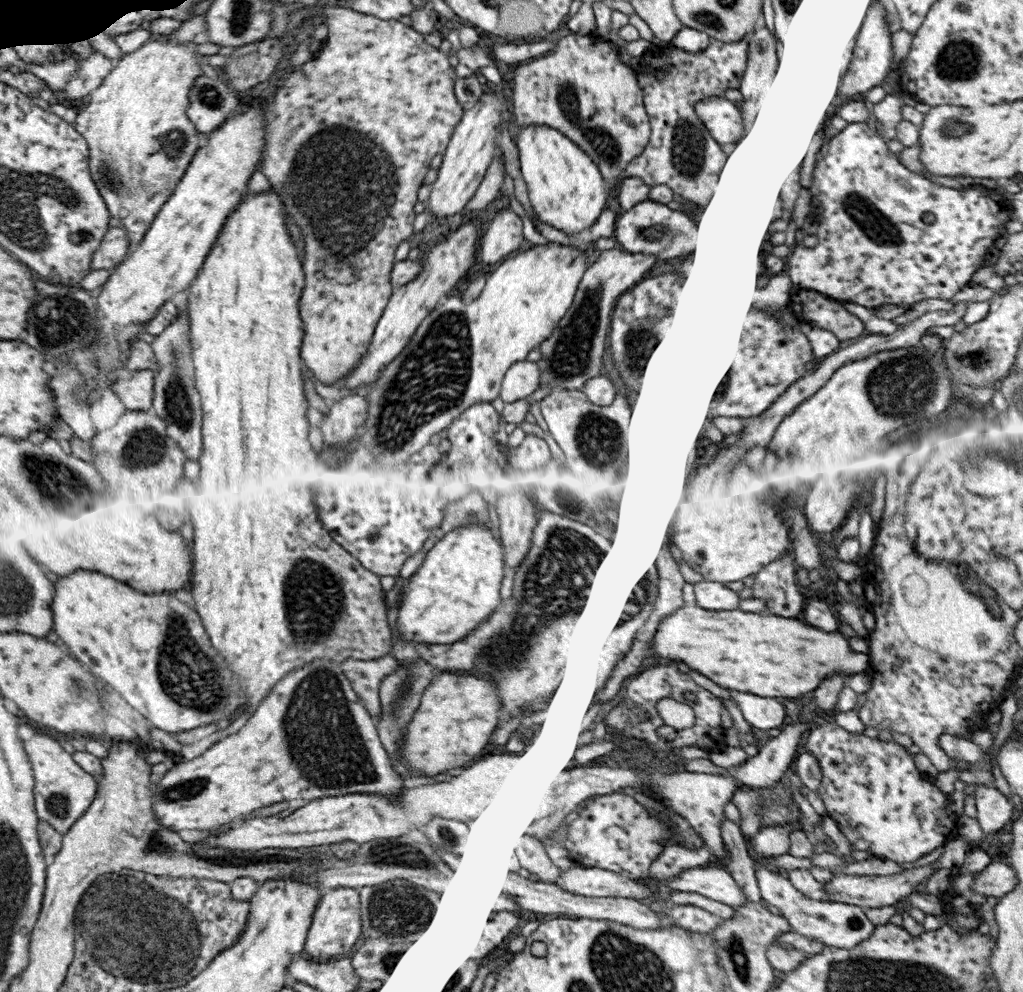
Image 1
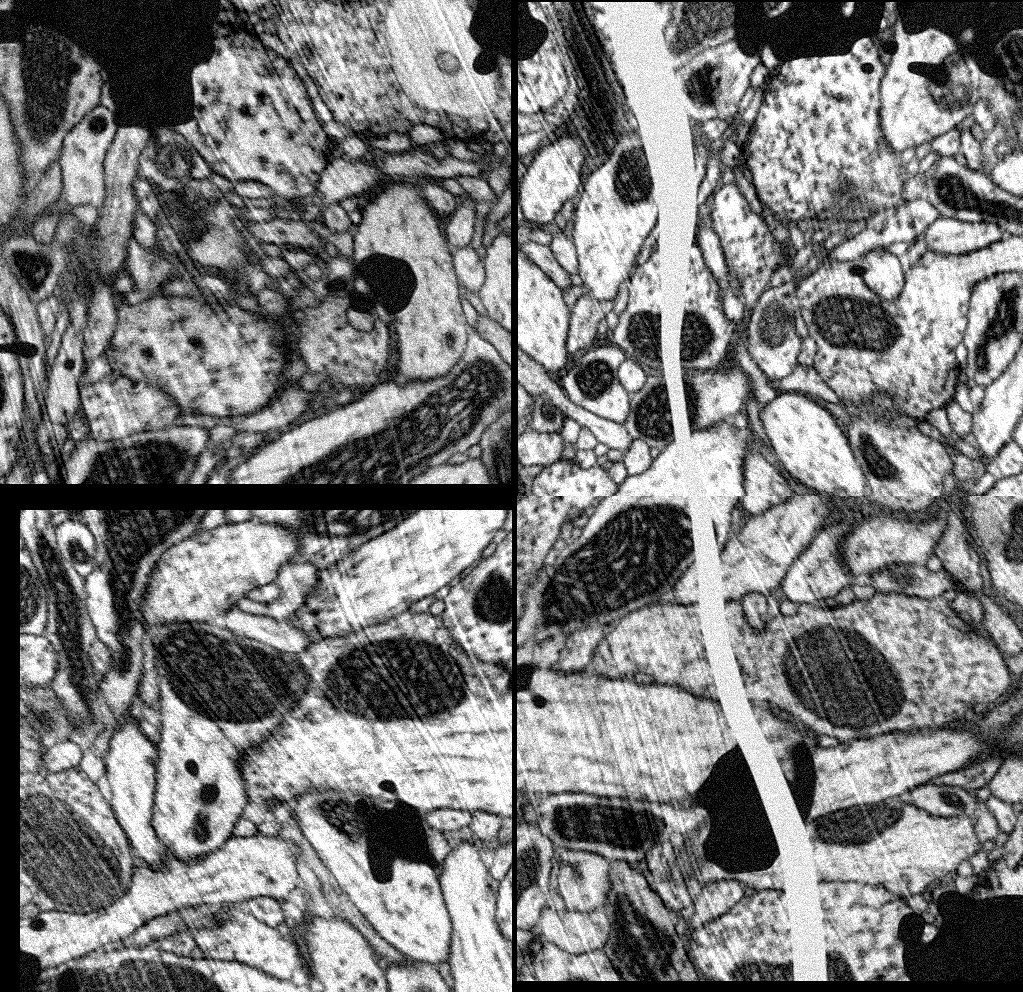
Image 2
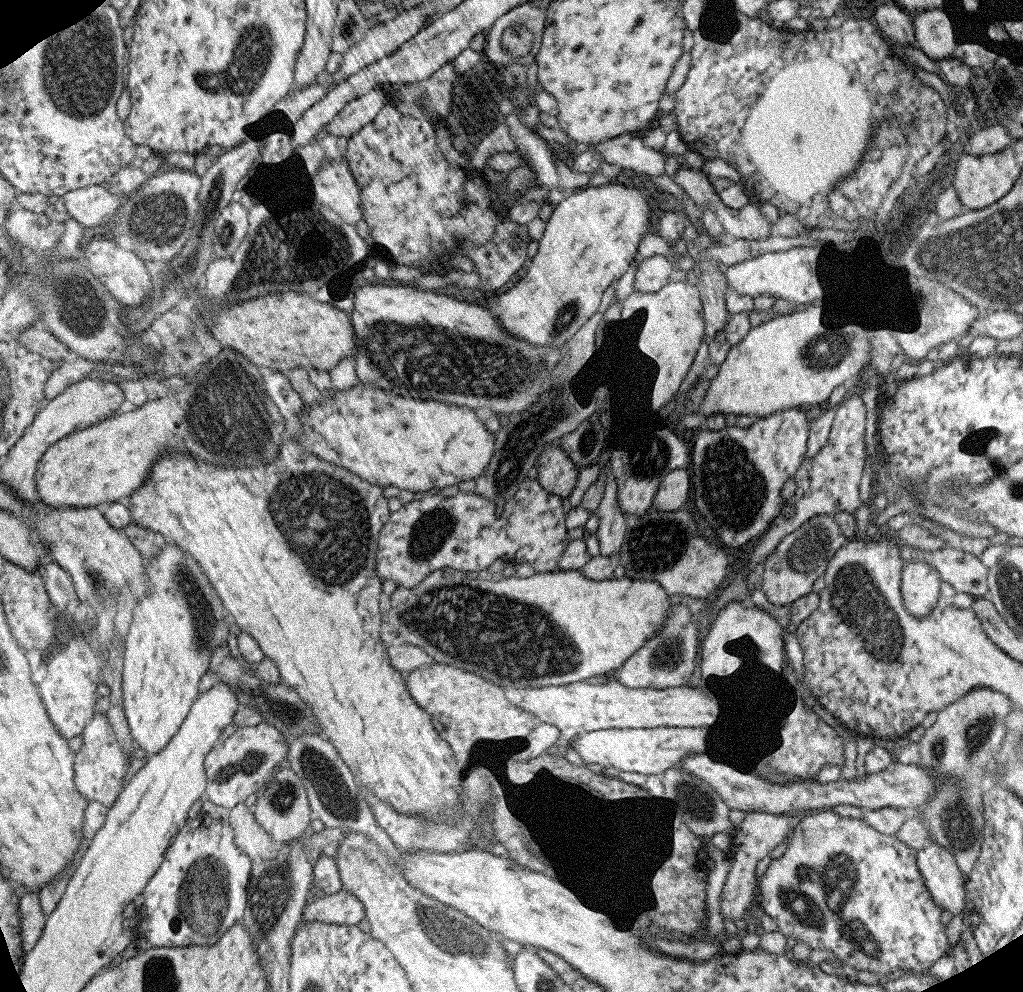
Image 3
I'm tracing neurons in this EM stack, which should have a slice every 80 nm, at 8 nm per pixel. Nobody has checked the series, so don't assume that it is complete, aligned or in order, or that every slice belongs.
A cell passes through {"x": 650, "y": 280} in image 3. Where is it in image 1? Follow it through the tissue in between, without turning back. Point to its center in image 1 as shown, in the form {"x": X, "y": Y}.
{"x": 717, "y": 595}

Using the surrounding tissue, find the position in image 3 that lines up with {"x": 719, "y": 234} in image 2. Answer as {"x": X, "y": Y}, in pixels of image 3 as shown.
{"x": 831, "y": 439}

